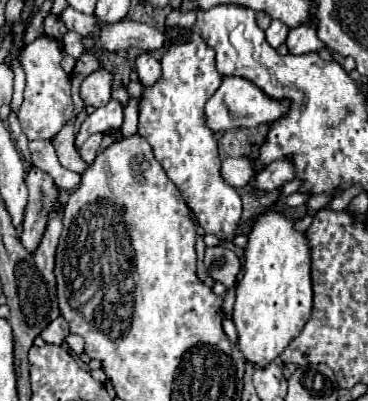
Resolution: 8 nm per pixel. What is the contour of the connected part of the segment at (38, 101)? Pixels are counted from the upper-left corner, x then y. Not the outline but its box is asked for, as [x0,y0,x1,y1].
[17,37,73,141]

